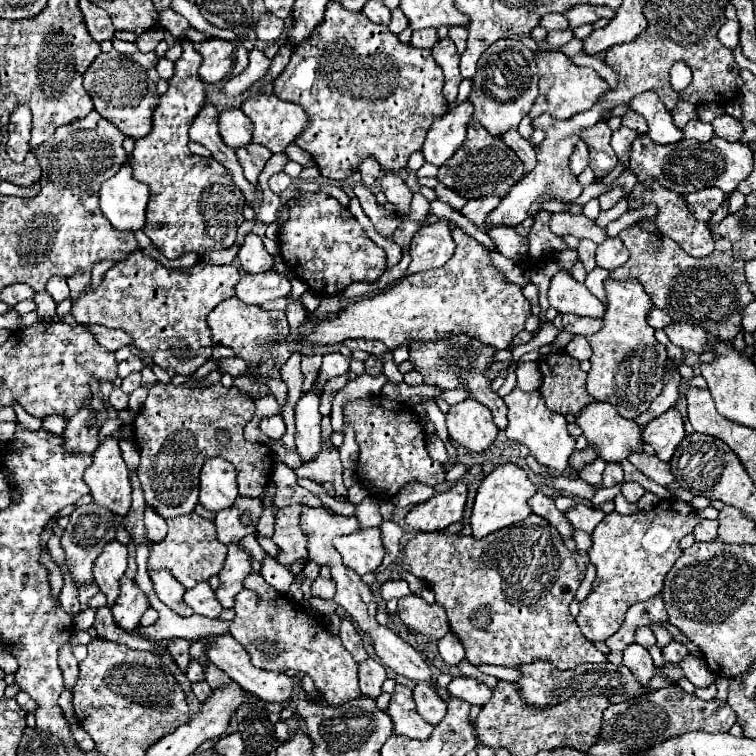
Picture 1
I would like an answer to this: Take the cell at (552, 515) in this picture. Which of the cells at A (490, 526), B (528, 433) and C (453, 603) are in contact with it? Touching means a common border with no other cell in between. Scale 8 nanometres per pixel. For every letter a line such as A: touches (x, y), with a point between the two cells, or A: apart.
A: touches (528, 502)
B: apart
C: touches (556, 531)

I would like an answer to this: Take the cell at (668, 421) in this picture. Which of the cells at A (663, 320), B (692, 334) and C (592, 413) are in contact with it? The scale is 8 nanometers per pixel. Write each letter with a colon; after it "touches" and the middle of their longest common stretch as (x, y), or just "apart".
A: apart
B: apart
C: touches (641, 434)

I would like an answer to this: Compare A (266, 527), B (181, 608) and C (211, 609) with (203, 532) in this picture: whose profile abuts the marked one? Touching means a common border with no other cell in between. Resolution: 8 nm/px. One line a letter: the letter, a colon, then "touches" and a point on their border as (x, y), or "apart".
A: apart
B: touches (172, 575)
C: touches (196, 584)

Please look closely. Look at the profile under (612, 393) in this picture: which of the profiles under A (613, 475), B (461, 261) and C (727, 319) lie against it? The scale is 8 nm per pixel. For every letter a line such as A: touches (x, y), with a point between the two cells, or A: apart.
A: apart
B: apart
C: touches (639, 282)

